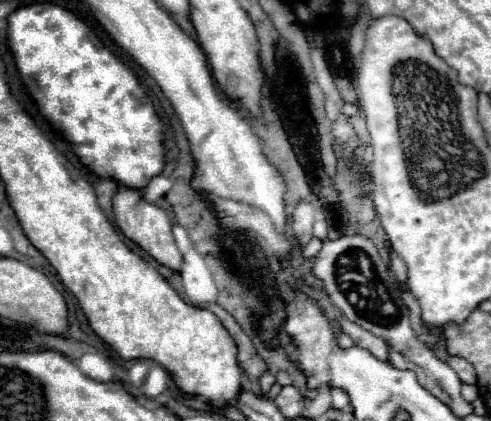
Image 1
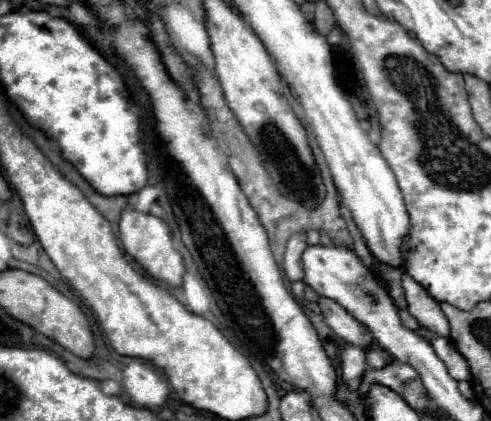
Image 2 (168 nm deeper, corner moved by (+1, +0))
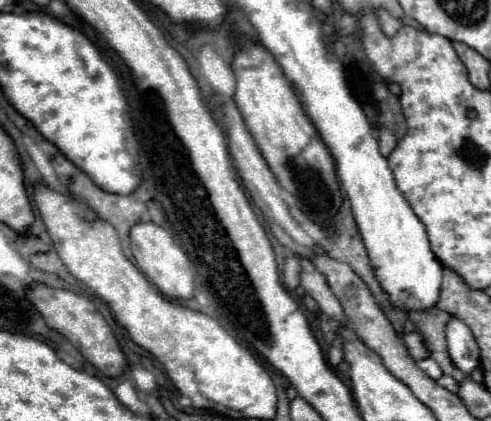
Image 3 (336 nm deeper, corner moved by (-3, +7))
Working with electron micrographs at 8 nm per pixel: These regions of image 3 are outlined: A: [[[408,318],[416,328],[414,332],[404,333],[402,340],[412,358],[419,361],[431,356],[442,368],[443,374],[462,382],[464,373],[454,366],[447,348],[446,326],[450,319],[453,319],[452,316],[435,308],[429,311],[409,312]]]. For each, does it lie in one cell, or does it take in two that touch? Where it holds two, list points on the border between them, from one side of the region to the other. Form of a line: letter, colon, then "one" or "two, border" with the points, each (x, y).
A: two, border (414, 331), (421, 335), (423, 344), (430, 355)

